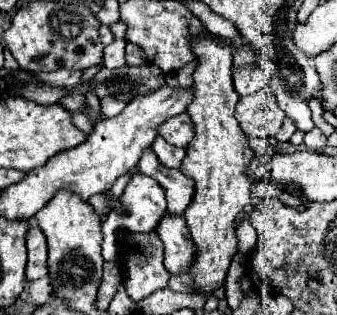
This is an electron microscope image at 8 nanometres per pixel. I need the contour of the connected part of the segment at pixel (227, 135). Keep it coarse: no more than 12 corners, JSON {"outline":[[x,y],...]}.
{"outline":[[192,43],[194,139],[180,171],[196,261],[172,291],[224,285],[254,157],[234,119],[232,47]]}

